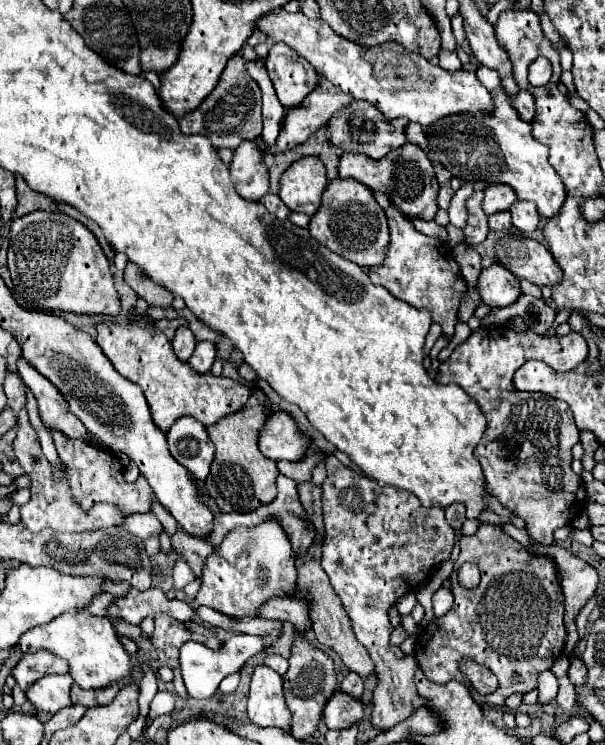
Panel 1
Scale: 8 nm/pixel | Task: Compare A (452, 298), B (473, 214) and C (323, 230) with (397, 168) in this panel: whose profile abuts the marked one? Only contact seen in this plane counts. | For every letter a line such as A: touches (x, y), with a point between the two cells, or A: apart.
A: touches (400, 211)
B: apart
C: touches (356, 181)

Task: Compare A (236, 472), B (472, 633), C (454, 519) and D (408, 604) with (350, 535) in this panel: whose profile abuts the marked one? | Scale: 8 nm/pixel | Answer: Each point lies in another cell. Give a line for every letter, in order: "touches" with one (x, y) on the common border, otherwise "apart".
A: apart
B: touches (416, 661)
C: touches (447, 521)
D: touches (403, 595)

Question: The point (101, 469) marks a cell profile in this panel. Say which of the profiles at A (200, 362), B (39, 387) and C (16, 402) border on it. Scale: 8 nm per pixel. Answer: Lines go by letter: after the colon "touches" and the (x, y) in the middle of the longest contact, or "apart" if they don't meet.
A: apart
B: touches (66, 436)
C: touches (95, 503)

